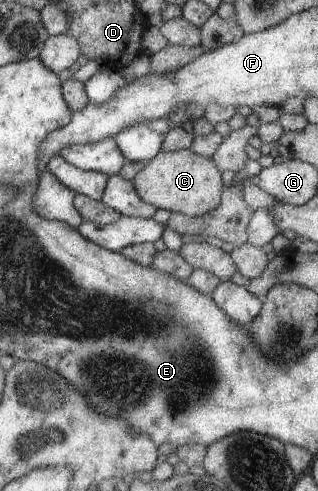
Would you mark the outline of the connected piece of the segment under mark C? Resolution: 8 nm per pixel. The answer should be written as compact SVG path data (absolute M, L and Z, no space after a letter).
M189 148L174 152L160 150L145 162L133 176L132 182L138 196L149 205L197 217L218 206L223 189L220 174L211 157L206 158L193 153Z

